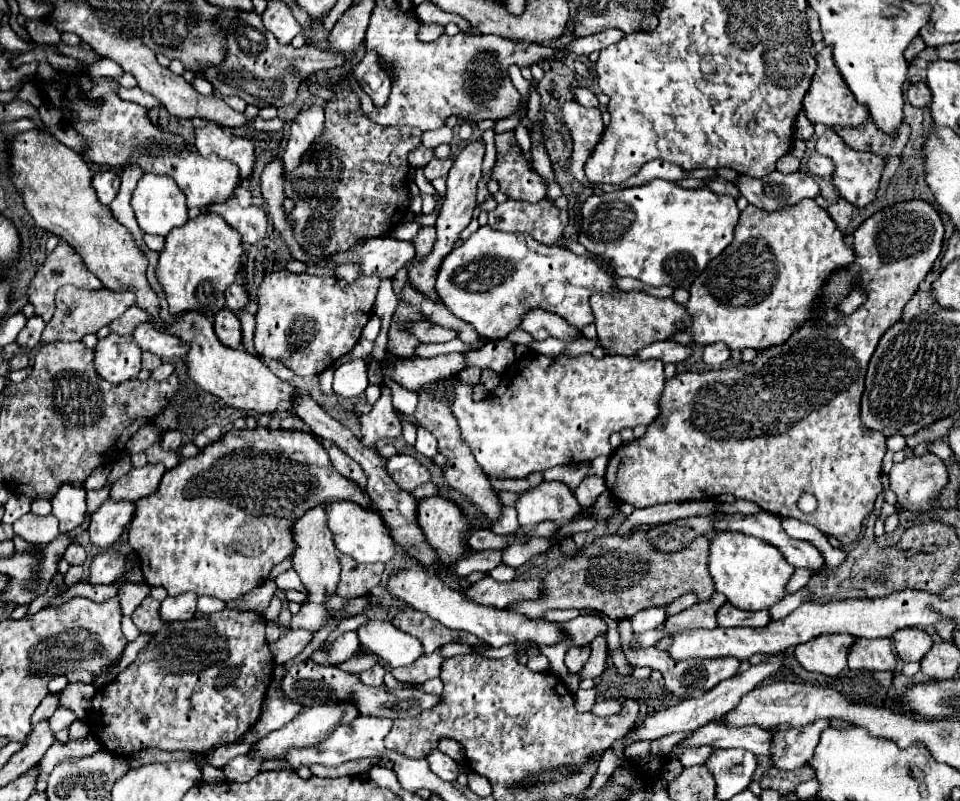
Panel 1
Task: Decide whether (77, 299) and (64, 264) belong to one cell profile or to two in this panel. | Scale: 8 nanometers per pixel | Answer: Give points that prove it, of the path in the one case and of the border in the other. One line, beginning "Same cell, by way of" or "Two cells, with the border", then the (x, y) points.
Two cells, with the border (46, 322), (50, 321), (55, 313), (55, 296), (63, 286), (75, 285), (88, 291), (97, 291), (103, 286)

